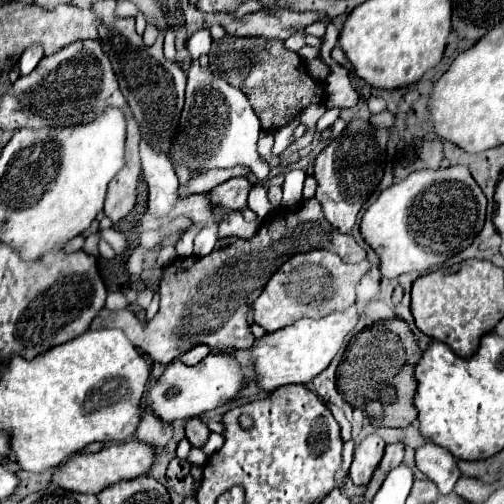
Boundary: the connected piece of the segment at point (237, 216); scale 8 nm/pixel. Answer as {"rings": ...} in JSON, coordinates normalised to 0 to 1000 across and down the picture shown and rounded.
{"rings":[[[474,419],[458,423],[454,435],[446,435],[438,446],[435,446],[435,474],[446,474],[446,470],[474,470],[474,474],[494,474],[510,462],[514,454],[514,438],[502,438],[502,442],[490,442],[482,435],[482,427]]]}

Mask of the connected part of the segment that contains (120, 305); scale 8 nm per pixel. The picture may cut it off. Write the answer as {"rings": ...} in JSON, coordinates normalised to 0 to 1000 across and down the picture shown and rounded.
{"rings":[[[216,581],[212,585],[212,601],[208,601],[208,613],[216,617],[228,617],[228,613],[248,613],[256,609],[256,597],[244,581]]]}

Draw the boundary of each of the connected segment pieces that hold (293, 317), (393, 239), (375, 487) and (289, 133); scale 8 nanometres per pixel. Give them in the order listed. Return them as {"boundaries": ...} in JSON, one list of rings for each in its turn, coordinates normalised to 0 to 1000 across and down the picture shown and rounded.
{"boundaries":[[[[625,494],[613,502],[581,506],[526,565],[522,581],[502,605],[502,633],[526,657],[554,657],[601,629],[641,629],[665,613],[688,613],[704,601],[704,569],[716,550],[736,534],[736,522],[724,514],[708,526],[692,526],[673,506]]],[[[907,327],[891,335],[819,339],[800,359],[768,371],[752,387],[752,395],[724,419],[716,435],[716,466],[756,510],[756,542],[772,554],[784,554],[812,538],[851,538],[855,530],[883,522],[891,510],[931,490],[958,454],[962,415],[966,395],[927,331]]],[[[796,879],[768,883],[768,887],[764,887],[764,903],[760,903],[752,927],[744,931],[744,938],[740,938],[740,946],[736,946],[732,962],[728,962],[728,974],[724,974],[724,982],[720,982],[724,994],[736,994],[736,990],[740,990],[740,982],[752,974],[760,950],[768,946],[768,938],[772,938],[780,927],[788,927],[796,915],[800,915],[800,883],[796,883]]],[[[593,228],[577,232],[577,240],[569,248],[562,248],[554,260],[546,260],[546,292],[542,292],[542,304],[546,308],[558,308],[577,284],[581,284],[581,260],[593,252],[597,236]]]]}

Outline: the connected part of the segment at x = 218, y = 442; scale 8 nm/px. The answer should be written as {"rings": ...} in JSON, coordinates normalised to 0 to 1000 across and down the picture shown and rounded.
{"rings":[[[419,859],[411,883],[403,887],[403,895],[407,895],[411,903],[423,903],[427,895],[435,895],[435,891],[442,887],[442,879],[446,879],[446,867],[442,867],[438,859]]]}

